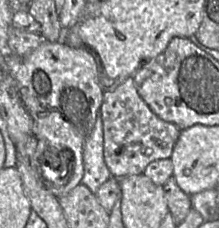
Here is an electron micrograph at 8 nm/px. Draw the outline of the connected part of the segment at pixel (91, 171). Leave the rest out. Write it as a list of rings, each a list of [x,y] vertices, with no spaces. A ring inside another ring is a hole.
[[[98,111],[93,129],[86,139],[83,151],[84,174],[82,184],[95,195],[99,186],[112,175],[103,156],[103,122]]]

